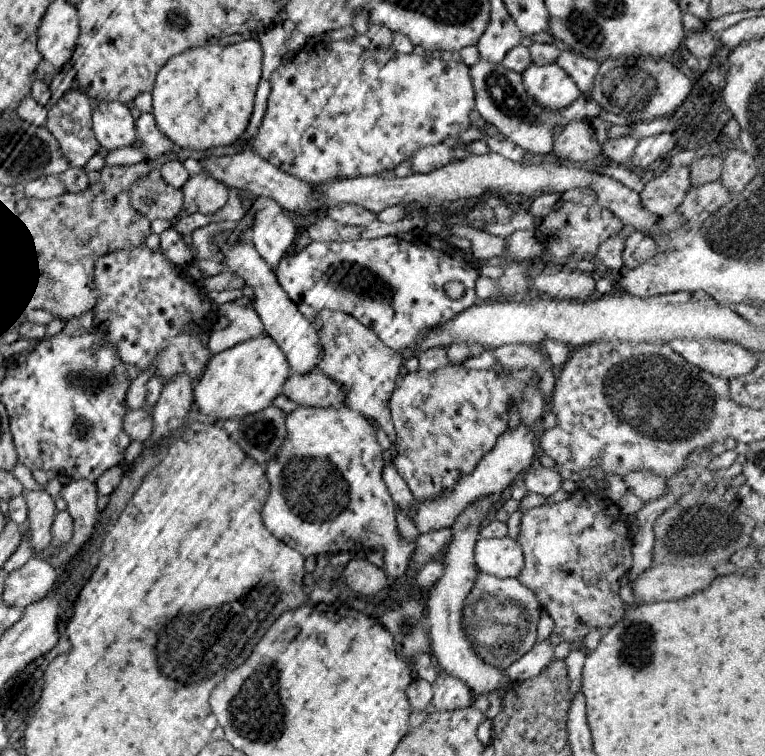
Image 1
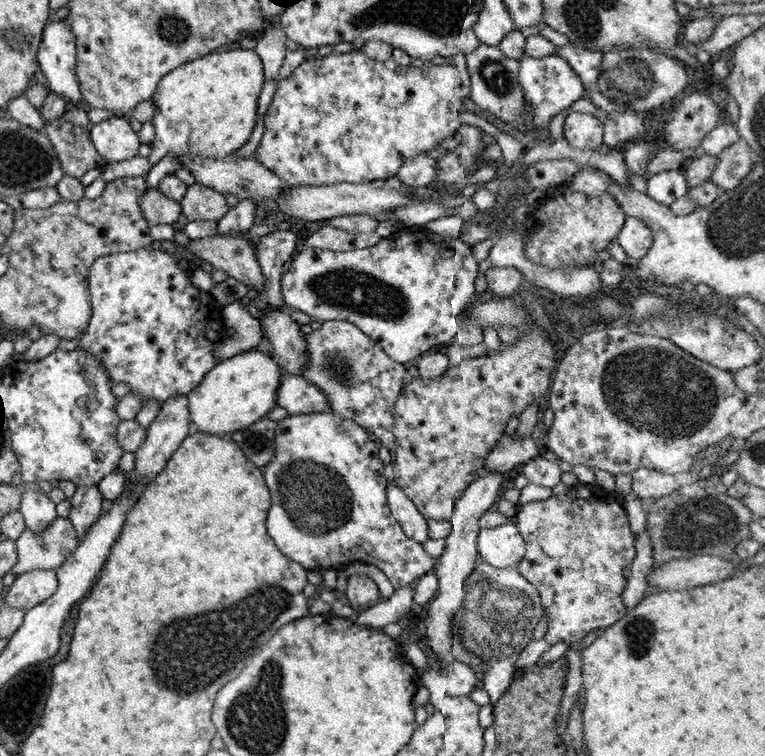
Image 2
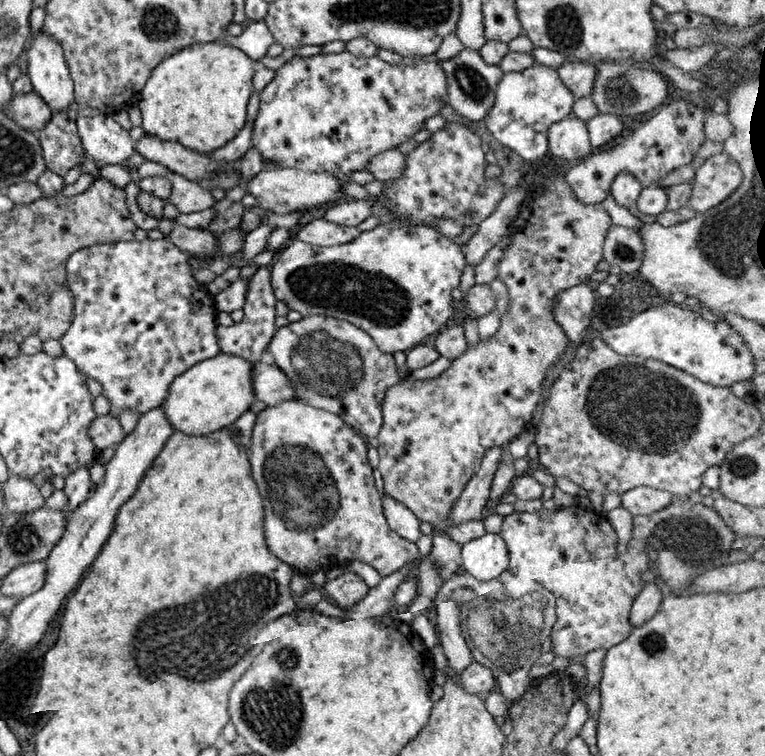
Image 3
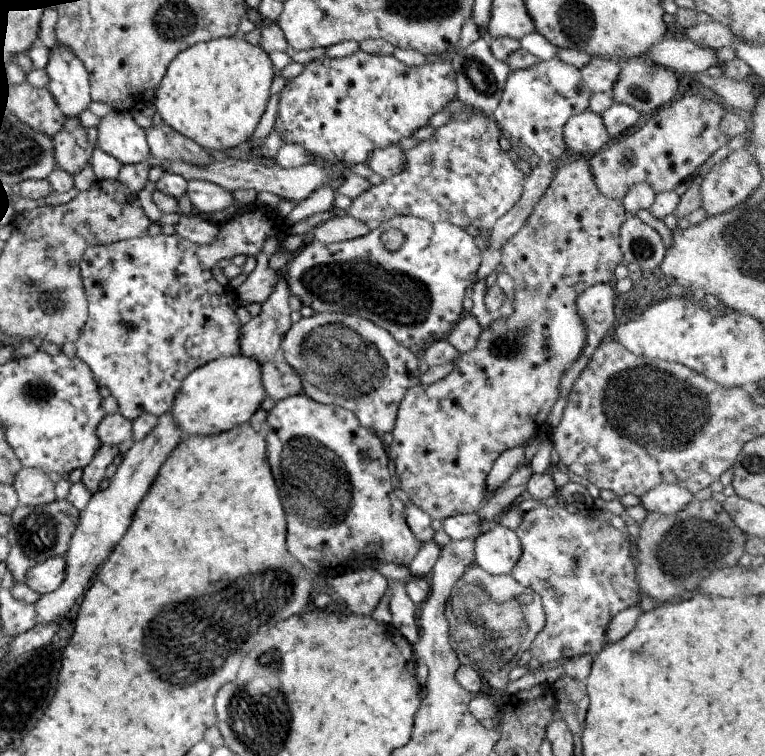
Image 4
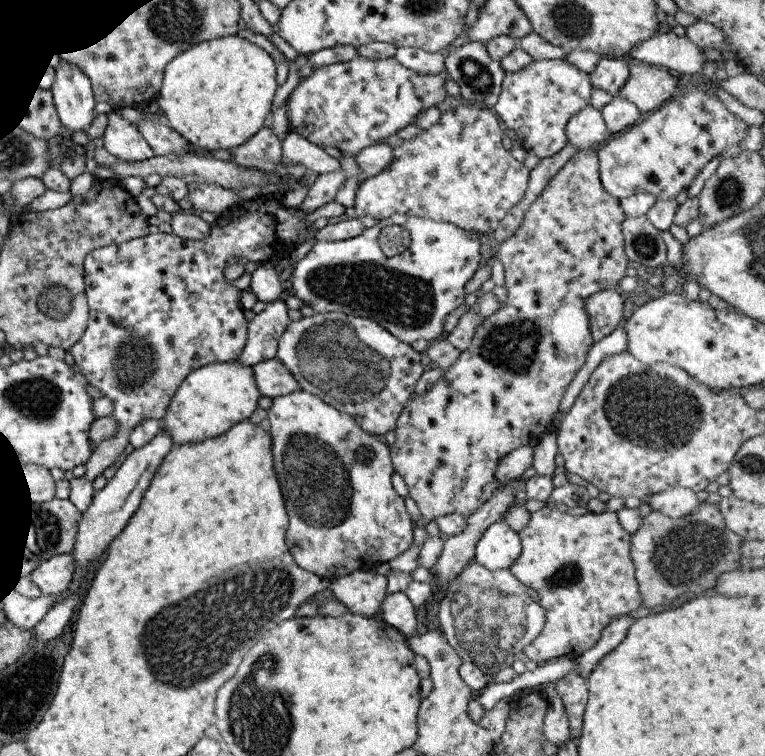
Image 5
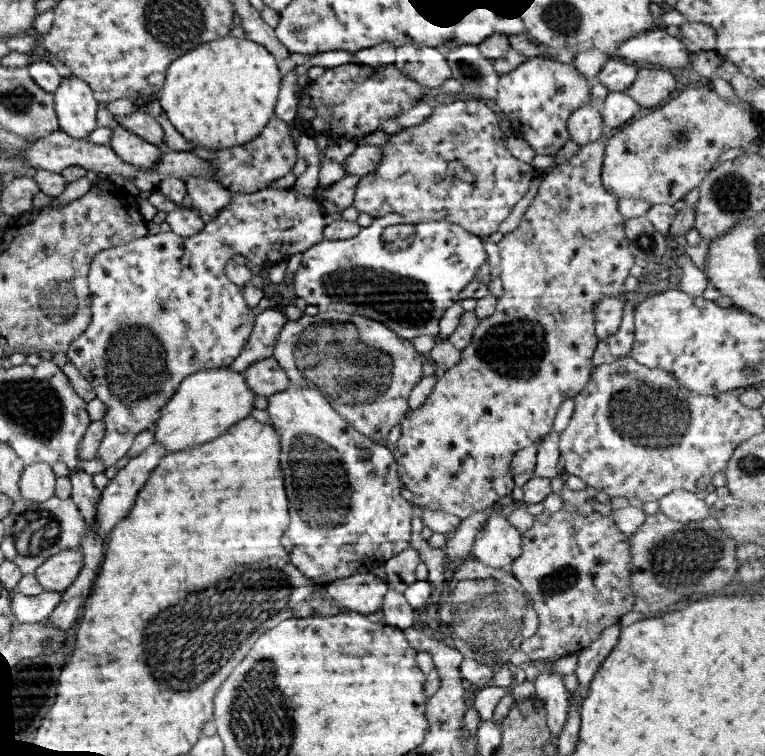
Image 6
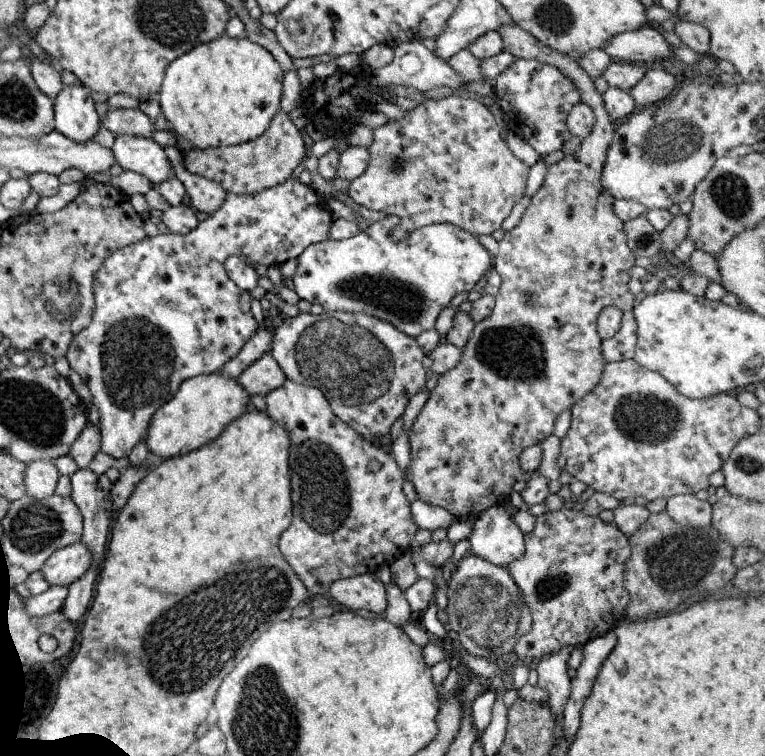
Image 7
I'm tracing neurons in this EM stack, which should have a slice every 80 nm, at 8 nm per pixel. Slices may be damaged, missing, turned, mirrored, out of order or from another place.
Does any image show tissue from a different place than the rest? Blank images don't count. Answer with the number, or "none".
none

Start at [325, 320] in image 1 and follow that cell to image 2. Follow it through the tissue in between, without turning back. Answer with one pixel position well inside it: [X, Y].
[346, 365]

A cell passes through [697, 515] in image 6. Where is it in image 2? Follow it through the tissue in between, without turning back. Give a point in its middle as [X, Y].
[649, 486]

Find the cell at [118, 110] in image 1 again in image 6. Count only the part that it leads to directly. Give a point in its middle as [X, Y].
[133, 150]

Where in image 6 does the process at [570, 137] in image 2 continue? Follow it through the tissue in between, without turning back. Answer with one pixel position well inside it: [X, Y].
[585, 126]

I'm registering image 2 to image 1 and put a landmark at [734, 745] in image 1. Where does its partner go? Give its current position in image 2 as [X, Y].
[734, 736]

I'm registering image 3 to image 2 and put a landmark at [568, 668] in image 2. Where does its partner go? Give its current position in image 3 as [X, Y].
[582, 674]

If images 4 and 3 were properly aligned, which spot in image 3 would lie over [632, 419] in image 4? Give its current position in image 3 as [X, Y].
[618, 422]

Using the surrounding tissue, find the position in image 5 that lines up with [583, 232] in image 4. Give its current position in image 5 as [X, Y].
[583, 232]

